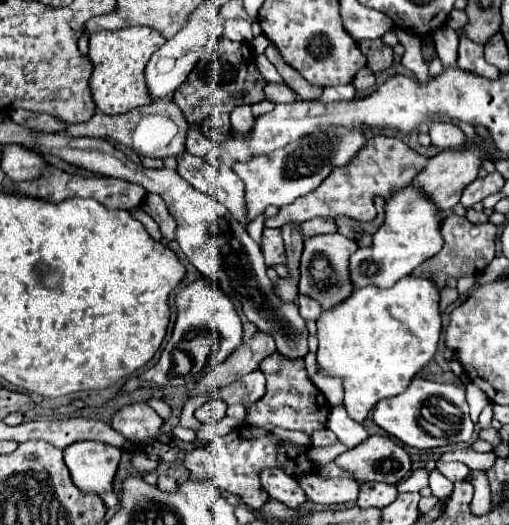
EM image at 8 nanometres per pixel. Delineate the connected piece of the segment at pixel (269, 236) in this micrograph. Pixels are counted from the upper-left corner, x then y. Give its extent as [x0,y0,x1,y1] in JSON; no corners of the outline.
[261,228,285,266]

